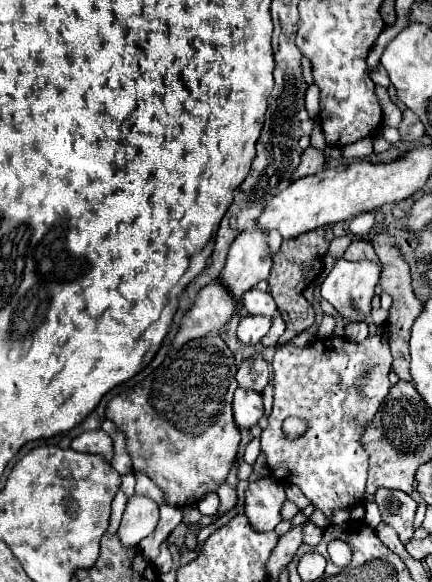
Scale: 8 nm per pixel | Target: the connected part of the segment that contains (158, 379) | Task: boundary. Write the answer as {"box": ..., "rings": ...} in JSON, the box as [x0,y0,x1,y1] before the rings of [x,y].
{"box":[105,335,239,507],"rings":[[[207,335],[191,339],[179,351],[173,351],[165,361],[139,385],[131,391],[125,391],[113,397],[107,403],[105,417],[111,419],[119,431],[127,437],[127,453],[131,455],[133,471],[145,473],[151,477],[165,495],[165,503],[173,507],[191,507],[197,505],[203,495],[217,491],[225,481],[231,463],[239,447],[239,429],[233,421],[231,399],[237,389],[235,381],[235,357],[219,335]]]}

